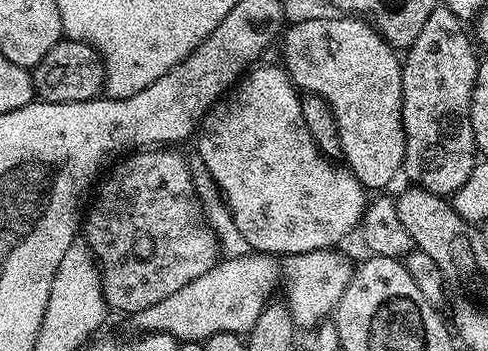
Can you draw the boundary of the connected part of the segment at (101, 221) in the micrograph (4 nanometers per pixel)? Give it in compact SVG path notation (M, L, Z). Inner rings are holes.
M145 148L122 157L118 161L122 162L104 175L92 195L97 205L92 217L83 221L83 241L97 260L105 305L110 311L122 310L126 316L132 316L143 308L151 308L151 304L167 300L167 296L179 292L179 288L191 284L191 280L199 280L199 276L219 261L217 234L209 227L202 203L197 203L193 195L190 172L173 150L176 149Z

